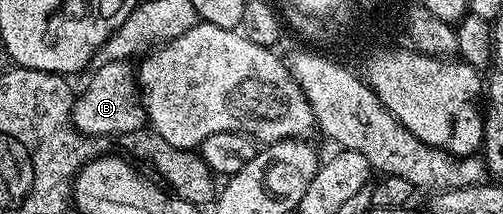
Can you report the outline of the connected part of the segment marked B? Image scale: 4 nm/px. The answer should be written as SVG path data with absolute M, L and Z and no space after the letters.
M122 59L121 61L109 61L108 63L98 64L94 69L95 72L91 75L91 80L87 83L87 88L84 89L83 92L78 92L75 95L75 103L71 106L71 123L73 124L76 131L79 132L80 135L101 135L104 137L110 137L110 135L124 135L124 137L130 137L135 134L137 131L144 130L145 127L145 107L142 102L139 103L135 100L135 79L137 83L137 75L131 72L132 64L128 62L128 60Z

